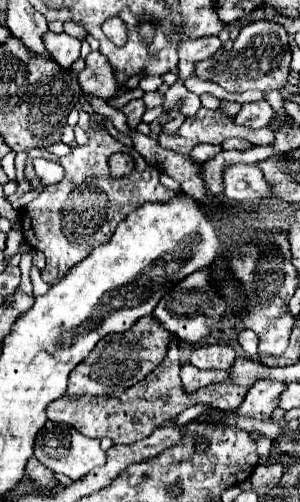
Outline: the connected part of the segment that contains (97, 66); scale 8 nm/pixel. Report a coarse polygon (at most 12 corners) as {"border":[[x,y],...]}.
{"border":[[91,51],[79,73],[81,89],[111,99],[119,85],[109,61]]}

